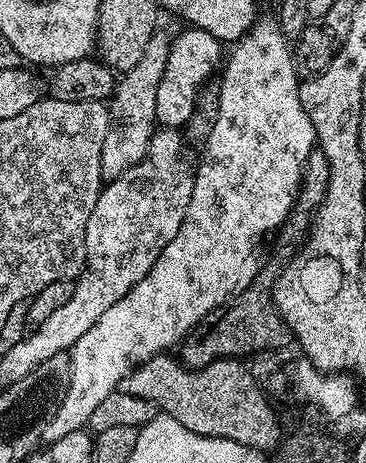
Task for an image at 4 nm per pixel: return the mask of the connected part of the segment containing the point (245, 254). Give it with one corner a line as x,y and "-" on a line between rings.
260,20
240,41
234,42
232,51
221,69
223,82
217,85
219,110
217,123
202,142
203,158
198,158
193,183
193,195
189,199
189,211
185,211
185,223
173,239
161,251
157,263
124,297
69,350
71,378
57,415
49,419
43,432
43,441
50,443
65,439
73,431
83,429
90,422
93,411
111,393
118,390
121,379
132,369
149,359
174,350
195,326
201,324
216,311
232,301
257,275
261,258
259,248
263,240
274,234
283,220
295,207
302,183
303,168
311,149
316,148
315,128
301,107
299,87
301,79
295,74
295,58
288,38
279,30
278,20

